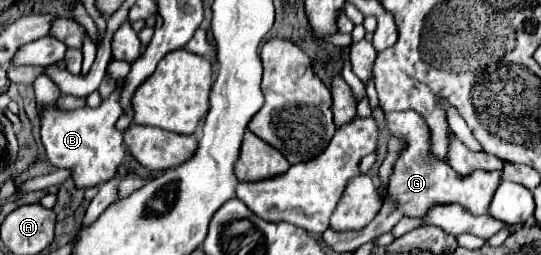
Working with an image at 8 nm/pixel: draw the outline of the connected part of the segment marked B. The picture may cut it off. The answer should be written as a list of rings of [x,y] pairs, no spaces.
[[[117,91],[97,109],[85,107],[65,111],[53,103],[47,107],[39,107],[37,113],[41,121],[41,141],[45,145],[47,159],[61,169],[73,169],[73,181],[79,189],[101,185],[117,173],[125,159],[123,135],[115,129],[115,121],[121,115]]]

